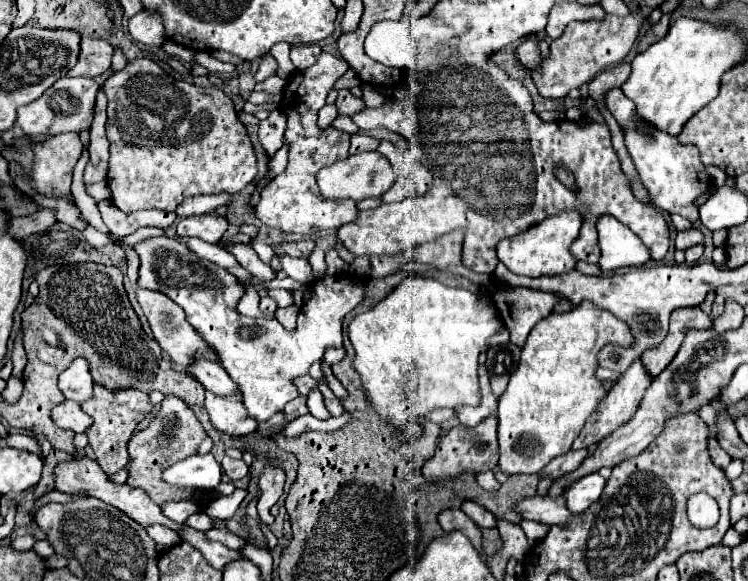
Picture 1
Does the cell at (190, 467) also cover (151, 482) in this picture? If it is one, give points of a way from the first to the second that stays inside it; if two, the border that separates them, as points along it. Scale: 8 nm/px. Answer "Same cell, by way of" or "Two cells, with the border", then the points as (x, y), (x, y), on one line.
Two cells, with the border (196, 455), (189, 456), (169, 466), (162, 473), (162, 479), (171, 486), (188, 489), (207, 489), (211, 492)

